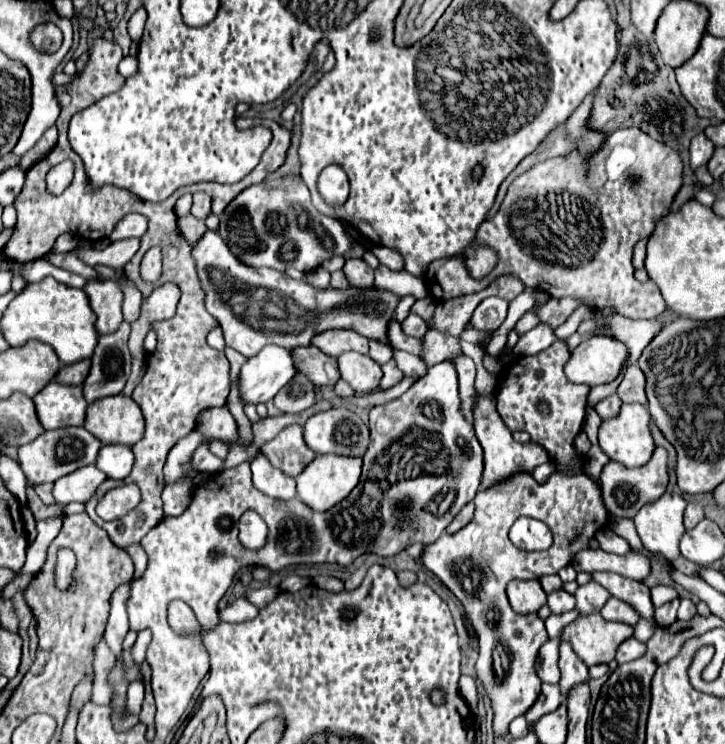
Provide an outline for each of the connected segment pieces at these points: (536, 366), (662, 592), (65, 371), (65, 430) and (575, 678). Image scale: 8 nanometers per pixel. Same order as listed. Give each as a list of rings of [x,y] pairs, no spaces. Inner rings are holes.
[[[555,341],[545,351],[531,357],[517,357],[505,367],[505,375],[497,383],[497,411],[511,432],[527,431],[531,441],[545,447],[551,463],[555,463],[557,473],[575,475],[581,469],[583,457],[577,453],[573,439],[581,431],[587,407],[587,395],[591,387],[575,385],[567,381],[563,365],[569,359],[569,349],[563,341]],[[547,401],[551,405],[549,417],[537,411],[537,403]]]
[[[655,585],[651,589],[651,599],[653,599],[653,605],[655,607],[661,607],[663,603],[671,601],[671,599],[677,599],[679,593],[675,591],[675,587],[667,587],[667,585]]]
[[[83,359],[75,365],[63,365],[55,375],[55,381],[63,385],[81,385],[89,373],[89,367],[91,367],[91,359]]]
[[[61,427],[41,433],[35,441],[19,447],[19,465],[31,483],[53,483],[63,475],[77,471],[79,467],[91,465],[97,459],[101,441],[93,437],[85,427]]]
[[[561,643],[561,649],[559,649],[559,669],[561,669],[559,687],[561,687],[561,695],[563,697],[569,697],[569,691],[573,687],[583,685],[583,683],[589,681],[587,665],[577,659],[577,655],[571,651],[569,643]]]

